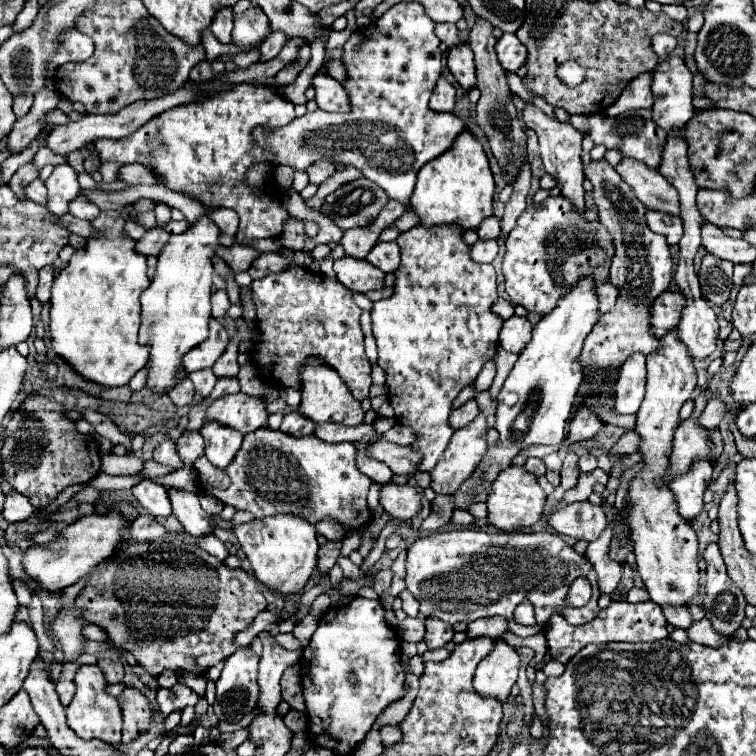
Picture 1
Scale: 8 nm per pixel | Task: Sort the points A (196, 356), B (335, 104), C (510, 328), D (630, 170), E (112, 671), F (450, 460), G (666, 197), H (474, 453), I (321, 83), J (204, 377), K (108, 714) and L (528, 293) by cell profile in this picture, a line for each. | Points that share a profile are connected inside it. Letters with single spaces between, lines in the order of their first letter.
A
B I
C
D G
E
F H
J
K
L

